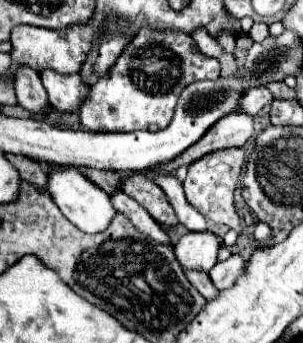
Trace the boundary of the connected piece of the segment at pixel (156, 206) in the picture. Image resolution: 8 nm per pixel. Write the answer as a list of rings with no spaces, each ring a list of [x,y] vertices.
[[[133,172],[131,180],[127,180],[127,184],[123,184],[123,192],[127,196],[131,196],[133,200],[137,200],[159,224],[169,226],[169,228],[179,226],[179,220],[167,200],[167,196],[151,178],[143,176],[141,172]]]

